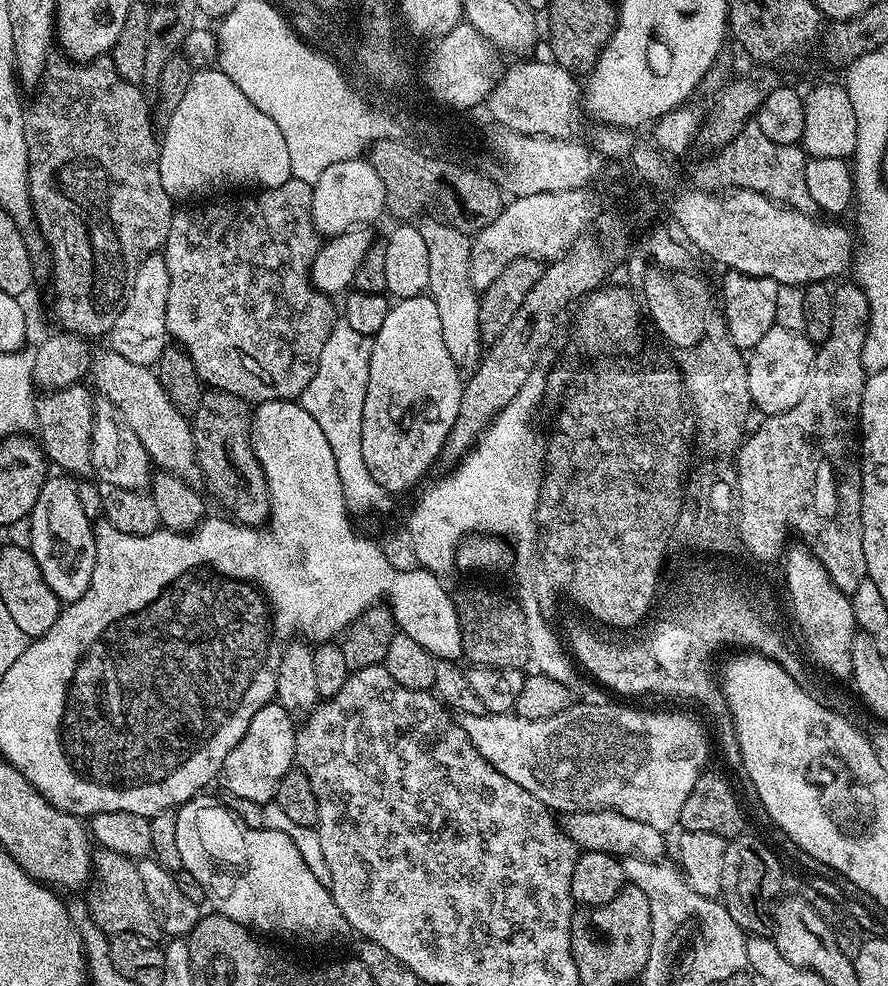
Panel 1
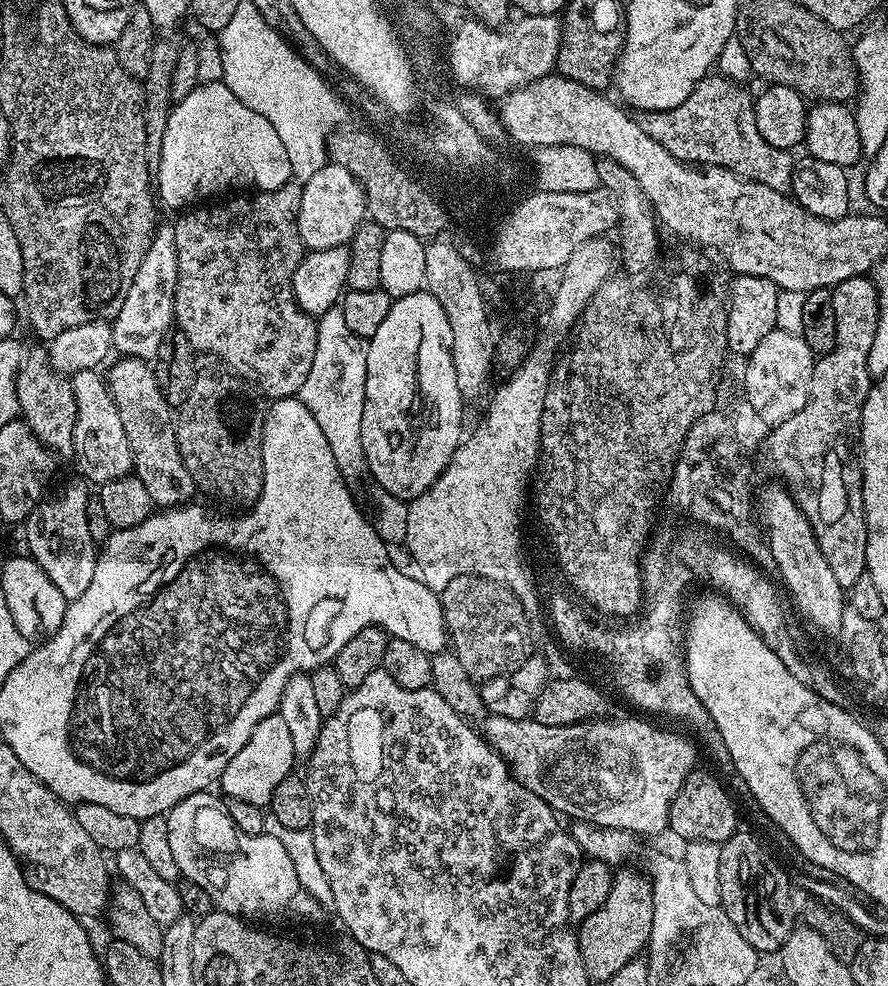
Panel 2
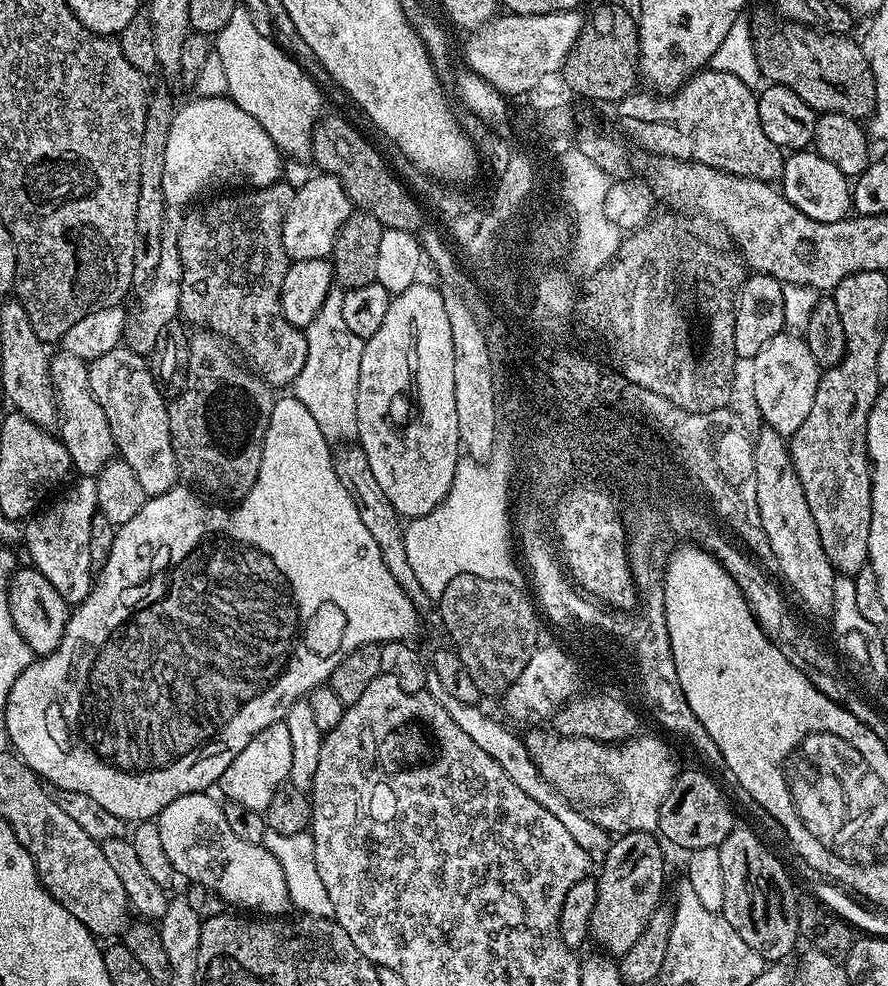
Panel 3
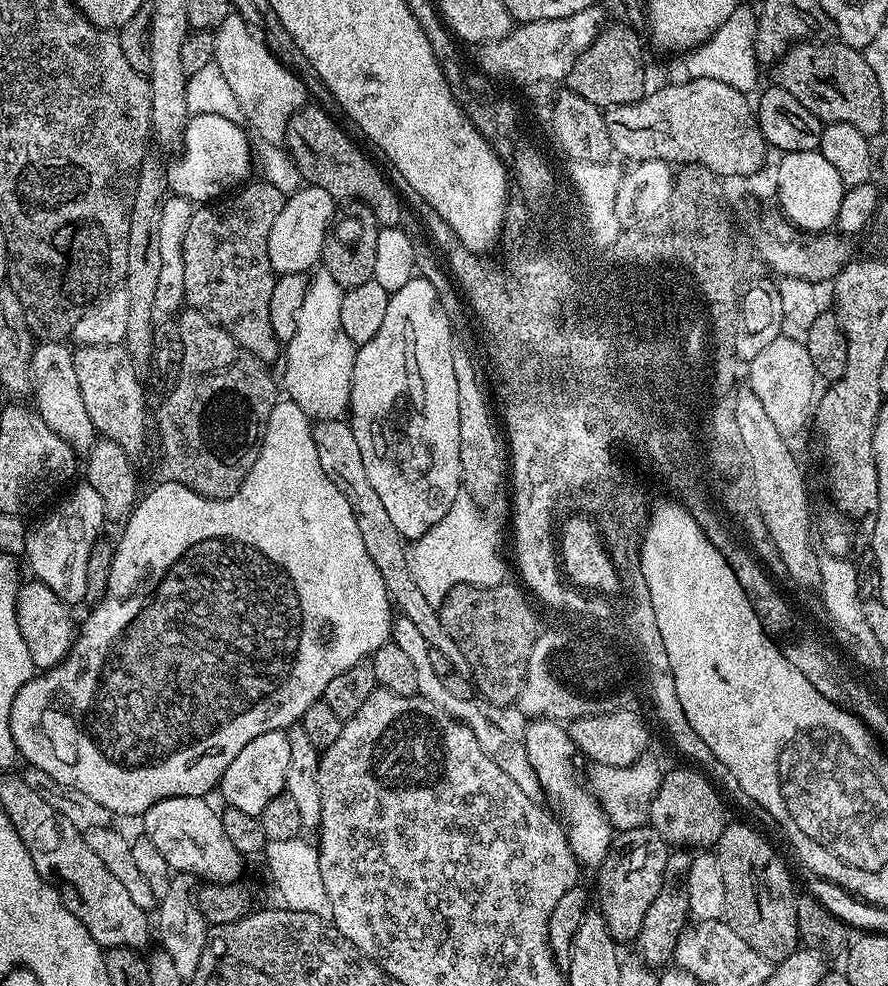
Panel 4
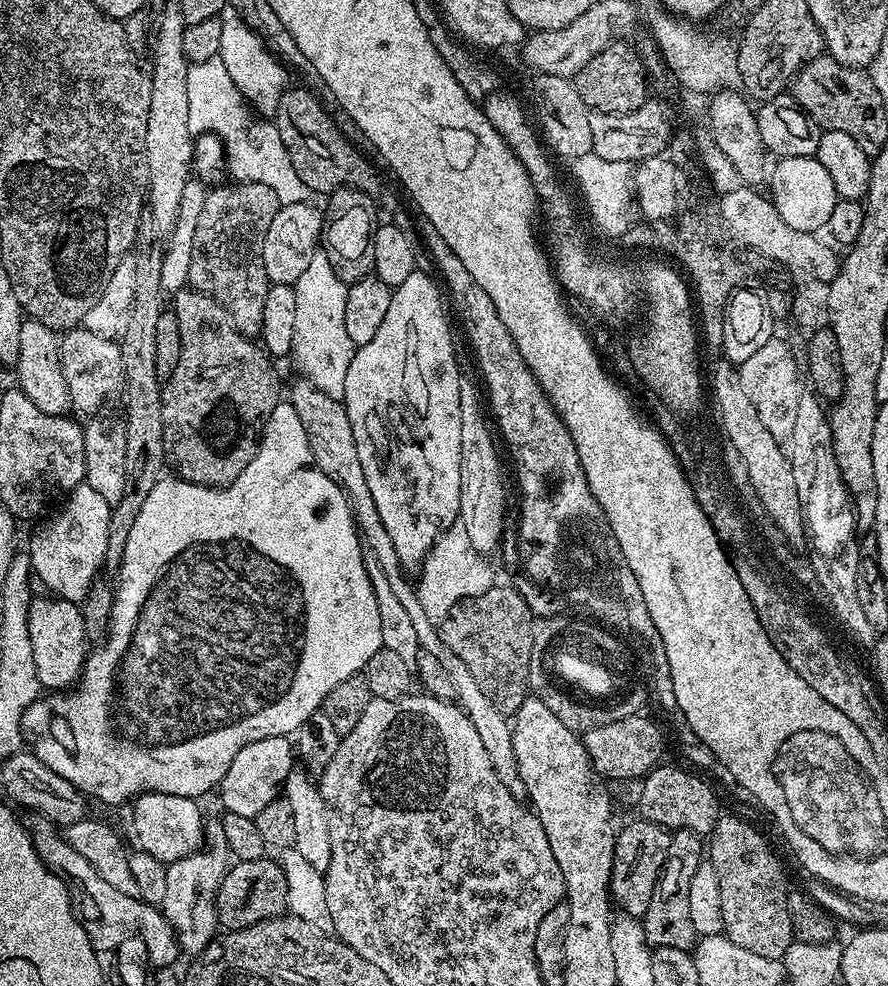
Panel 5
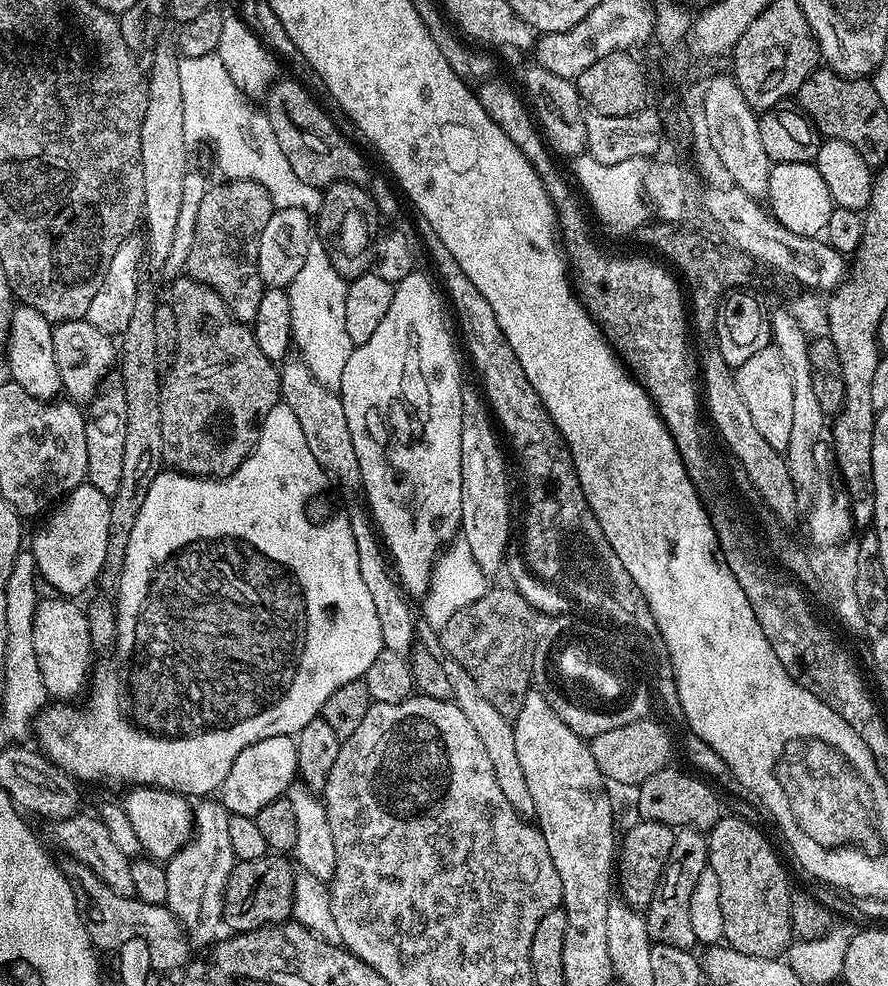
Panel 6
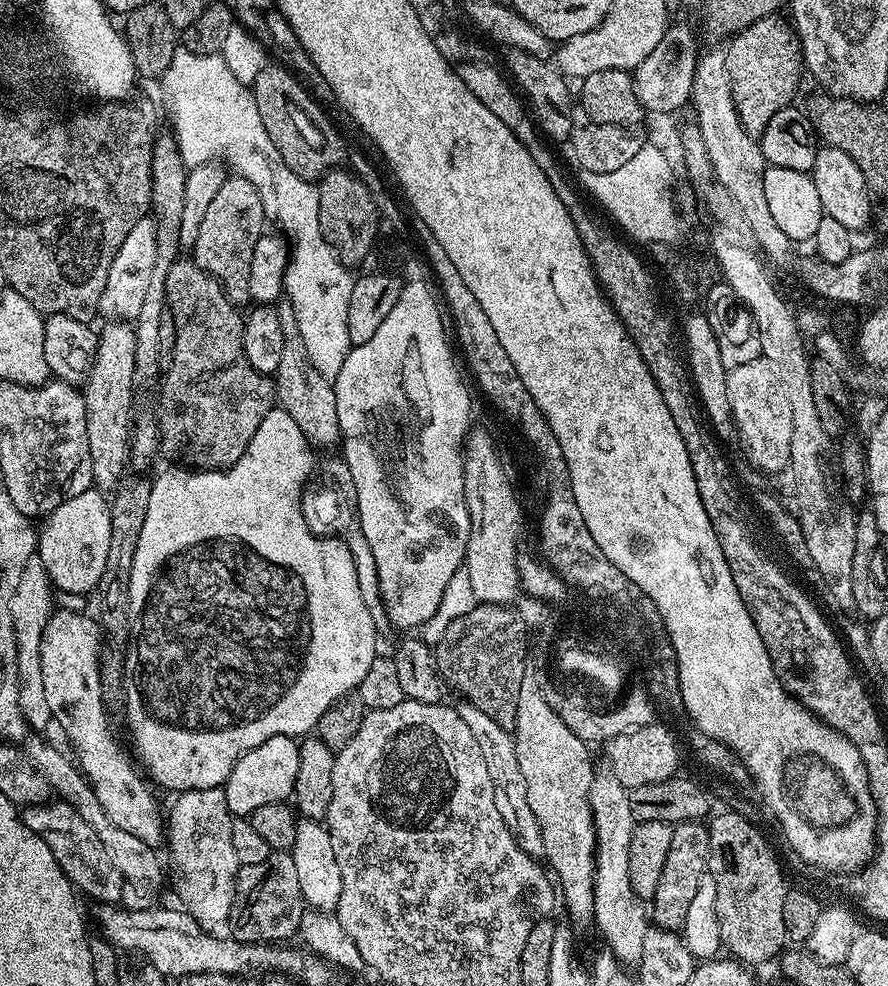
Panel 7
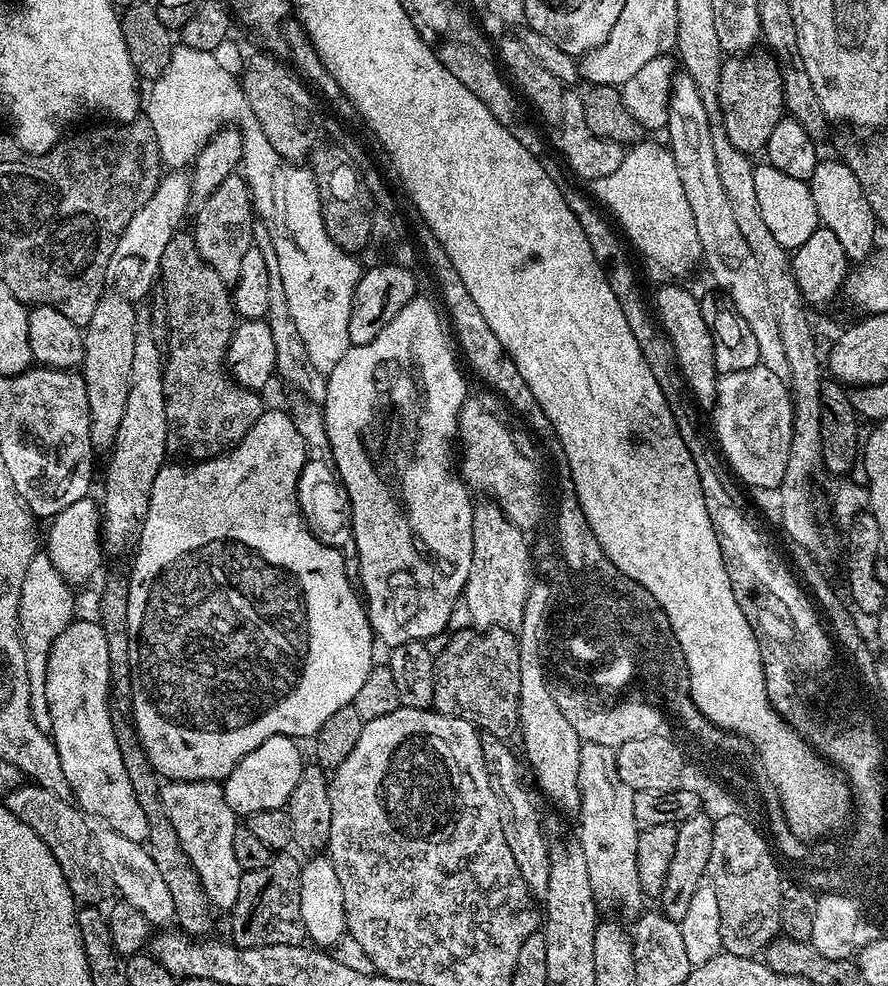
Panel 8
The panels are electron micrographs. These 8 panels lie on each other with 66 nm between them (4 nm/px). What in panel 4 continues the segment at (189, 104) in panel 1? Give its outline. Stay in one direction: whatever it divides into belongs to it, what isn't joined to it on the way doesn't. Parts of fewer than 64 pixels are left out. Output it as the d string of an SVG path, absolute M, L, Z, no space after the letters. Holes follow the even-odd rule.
M219 114L189 115L188 123L184 125L180 161L169 163L166 168L171 195L193 202L212 202L251 177L248 175L254 172L254 148L248 145L249 133L243 127L240 129L236 122L233 117Z

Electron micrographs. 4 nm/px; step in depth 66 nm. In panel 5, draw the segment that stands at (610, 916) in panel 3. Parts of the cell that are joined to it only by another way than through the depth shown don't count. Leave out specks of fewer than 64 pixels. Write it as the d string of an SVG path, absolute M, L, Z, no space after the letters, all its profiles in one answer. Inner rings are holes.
M636 818L633 824L617 831L610 891L615 907L623 915L642 918L646 914L646 906L650 906L650 898L654 898L654 886L666 862L666 850L670 850L671 837L669 829L643 818Z

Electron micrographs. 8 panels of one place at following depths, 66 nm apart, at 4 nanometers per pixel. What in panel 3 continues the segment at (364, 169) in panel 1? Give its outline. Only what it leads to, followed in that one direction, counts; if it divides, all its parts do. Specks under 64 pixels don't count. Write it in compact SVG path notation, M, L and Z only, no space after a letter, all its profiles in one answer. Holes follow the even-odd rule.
M327 174L315 175L296 188L294 202L290 202L290 210L286 212L282 226L282 242L292 260L331 257L336 236L354 211L352 199L338 178Z

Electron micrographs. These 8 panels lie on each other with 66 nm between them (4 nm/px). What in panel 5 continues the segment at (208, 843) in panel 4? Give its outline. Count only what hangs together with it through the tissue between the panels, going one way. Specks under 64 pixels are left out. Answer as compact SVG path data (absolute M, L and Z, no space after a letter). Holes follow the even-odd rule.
M146 792L137 796L132 808L132 828L136 831L138 848L165 865L180 860L191 852L201 851L205 843L205 817L200 817L200 808L191 796L175 796L161 792Z

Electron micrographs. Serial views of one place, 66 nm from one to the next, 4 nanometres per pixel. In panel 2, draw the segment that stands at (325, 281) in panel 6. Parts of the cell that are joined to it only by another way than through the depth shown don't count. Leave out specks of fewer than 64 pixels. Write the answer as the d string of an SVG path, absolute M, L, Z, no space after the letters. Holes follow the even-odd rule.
M339 306L319 317L316 333L318 342L314 350L314 366L310 366L310 374L306 382L302 382L298 399L314 414L314 422L322 434L326 434L326 442L330 442L330 454L334 454L334 462L338 462L338 470L344 475L345 481L353 482L360 475L365 475L364 451L362 450L362 406L366 398L366 347L365 337L354 334L350 326L346 326L346 318L342 318Z

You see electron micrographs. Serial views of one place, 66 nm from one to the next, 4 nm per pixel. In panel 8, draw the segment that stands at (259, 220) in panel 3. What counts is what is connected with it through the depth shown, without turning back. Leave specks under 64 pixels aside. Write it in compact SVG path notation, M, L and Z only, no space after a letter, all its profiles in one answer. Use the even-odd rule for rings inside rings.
M240 174L228 176L199 208L194 227L198 254L202 254L204 261L214 266L214 274L218 274L224 284L235 285L236 279L242 274L242 258L246 258L246 250L254 247L254 205L248 181Z

